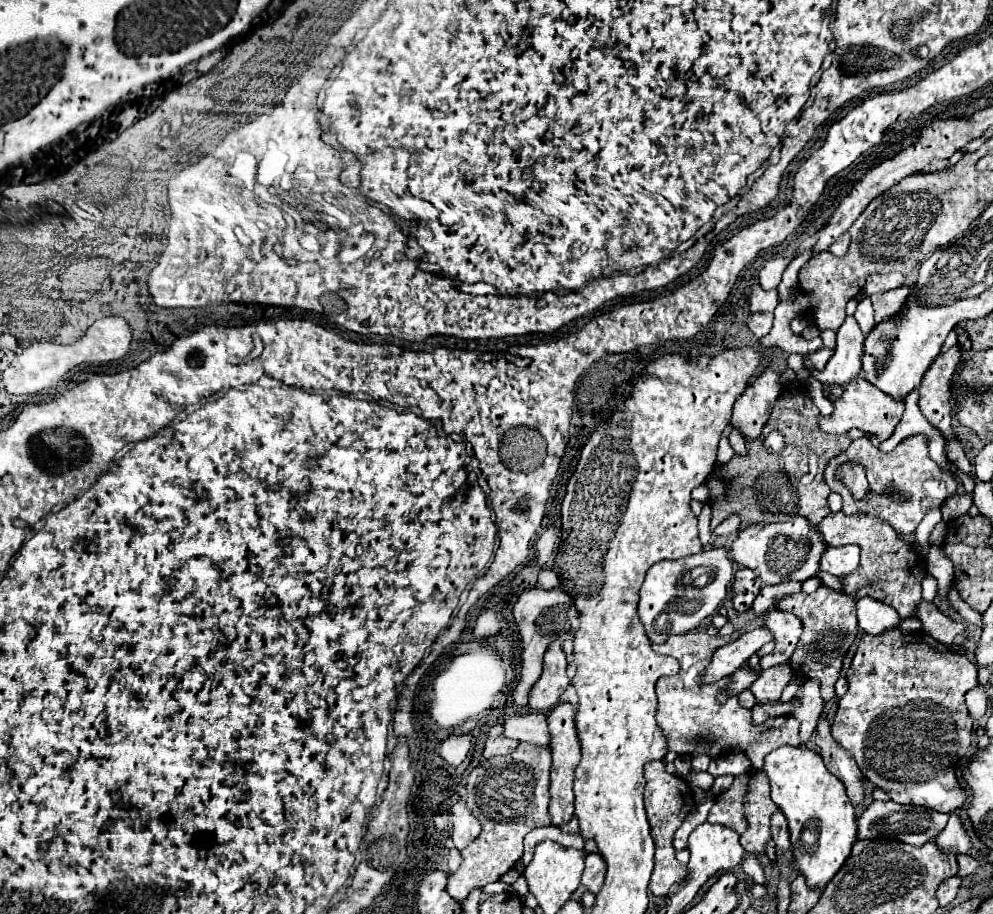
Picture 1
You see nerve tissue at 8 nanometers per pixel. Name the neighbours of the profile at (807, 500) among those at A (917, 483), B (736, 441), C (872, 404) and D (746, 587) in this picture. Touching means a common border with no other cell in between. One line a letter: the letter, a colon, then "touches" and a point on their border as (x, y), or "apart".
A: touches (825, 480)
B: touches (745, 448)
C: touches (825, 431)
D: apart

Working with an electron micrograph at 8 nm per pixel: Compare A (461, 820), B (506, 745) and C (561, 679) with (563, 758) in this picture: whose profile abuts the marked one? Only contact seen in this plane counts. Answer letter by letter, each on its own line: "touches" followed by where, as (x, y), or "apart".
A: apart
B: apart
C: touches (554, 707)

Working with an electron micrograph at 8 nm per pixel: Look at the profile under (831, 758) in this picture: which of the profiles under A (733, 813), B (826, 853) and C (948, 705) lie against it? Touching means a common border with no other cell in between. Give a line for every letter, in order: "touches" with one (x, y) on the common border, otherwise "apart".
A: apart
B: touches (837, 778)
C: touches (846, 751)

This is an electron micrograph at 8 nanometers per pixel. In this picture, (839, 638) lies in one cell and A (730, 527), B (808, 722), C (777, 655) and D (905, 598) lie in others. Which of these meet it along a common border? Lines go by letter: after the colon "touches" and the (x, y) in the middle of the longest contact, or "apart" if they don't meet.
A: apart
B: touches (820, 687)
C: touches (801, 626)
D: touches (849, 595)

